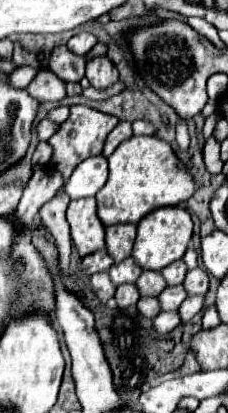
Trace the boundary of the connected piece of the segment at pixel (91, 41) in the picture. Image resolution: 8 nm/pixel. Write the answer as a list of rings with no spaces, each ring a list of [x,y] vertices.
[[[80,32],[80,34],[72,36],[66,46],[68,46],[70,52],[84,56],[84,54],[88,54],[88,52],[92,50],[94,44],[96,44],[96,36],[94,36],[94,34],[90,34],[90,32]]]

